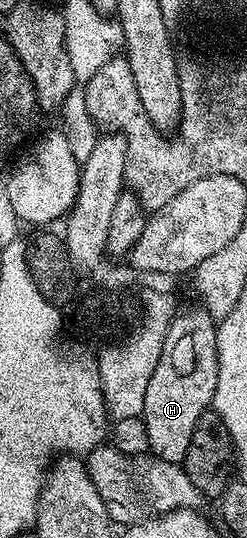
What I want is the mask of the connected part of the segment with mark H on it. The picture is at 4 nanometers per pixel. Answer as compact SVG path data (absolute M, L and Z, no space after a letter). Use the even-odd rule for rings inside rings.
M203 307L186 309L174 314L163 339L163 349L157 352L157 361L150 370L148 387L141 413L142 422L148 427L150 453L173 465L181 465L188 455L188 443L192 443L192 431L196 431L196 419L211 408L217 379L217 324Z

